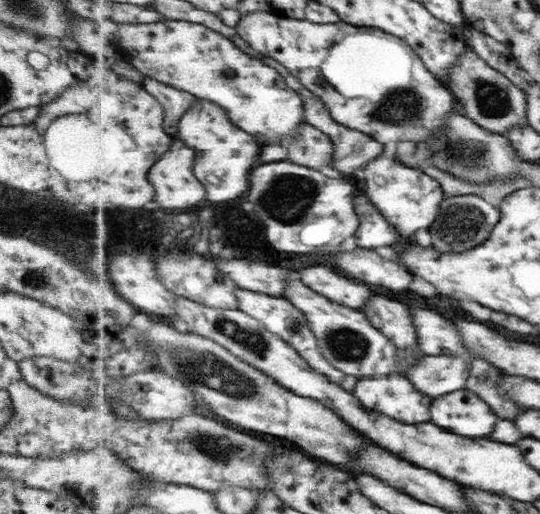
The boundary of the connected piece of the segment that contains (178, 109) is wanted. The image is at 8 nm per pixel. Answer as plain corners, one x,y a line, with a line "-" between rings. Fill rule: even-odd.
152,78
146,79
146,89
162,101
166,109
164,127
168,129
168,133
178,133
180,119
199,97

